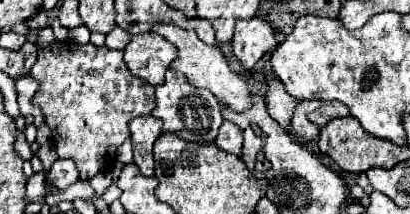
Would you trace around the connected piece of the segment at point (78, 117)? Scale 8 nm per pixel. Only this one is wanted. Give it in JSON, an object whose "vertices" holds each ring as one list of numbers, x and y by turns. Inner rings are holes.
{"vertices":[[36,41,38,59,30,69,28,77,40,81,40,89,32,97,32,105,38,107,46,119,46,125,52,129,52,143,60,159,72,159,78,167,80,181,90,181,100,171,110,171,116,161,118,147,130,137,128,121,138,115,148,115,154,109,154,87,148,81,142,81,126,69,122,51,96,47,92,43,78,45,72,41,52,41,42,45]]}

